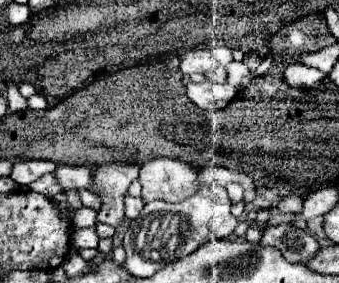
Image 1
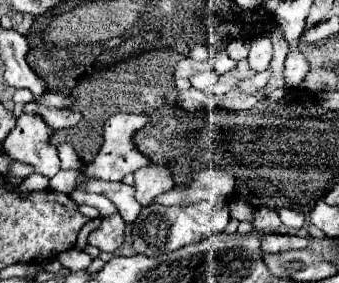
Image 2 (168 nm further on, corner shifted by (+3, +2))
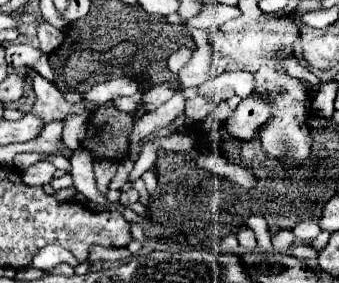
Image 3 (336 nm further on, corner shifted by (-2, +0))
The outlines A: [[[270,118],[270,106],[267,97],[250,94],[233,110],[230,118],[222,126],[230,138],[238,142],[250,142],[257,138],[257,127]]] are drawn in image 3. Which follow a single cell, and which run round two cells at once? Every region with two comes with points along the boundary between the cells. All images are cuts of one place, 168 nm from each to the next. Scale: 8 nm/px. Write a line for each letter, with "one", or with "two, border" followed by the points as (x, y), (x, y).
A: one

